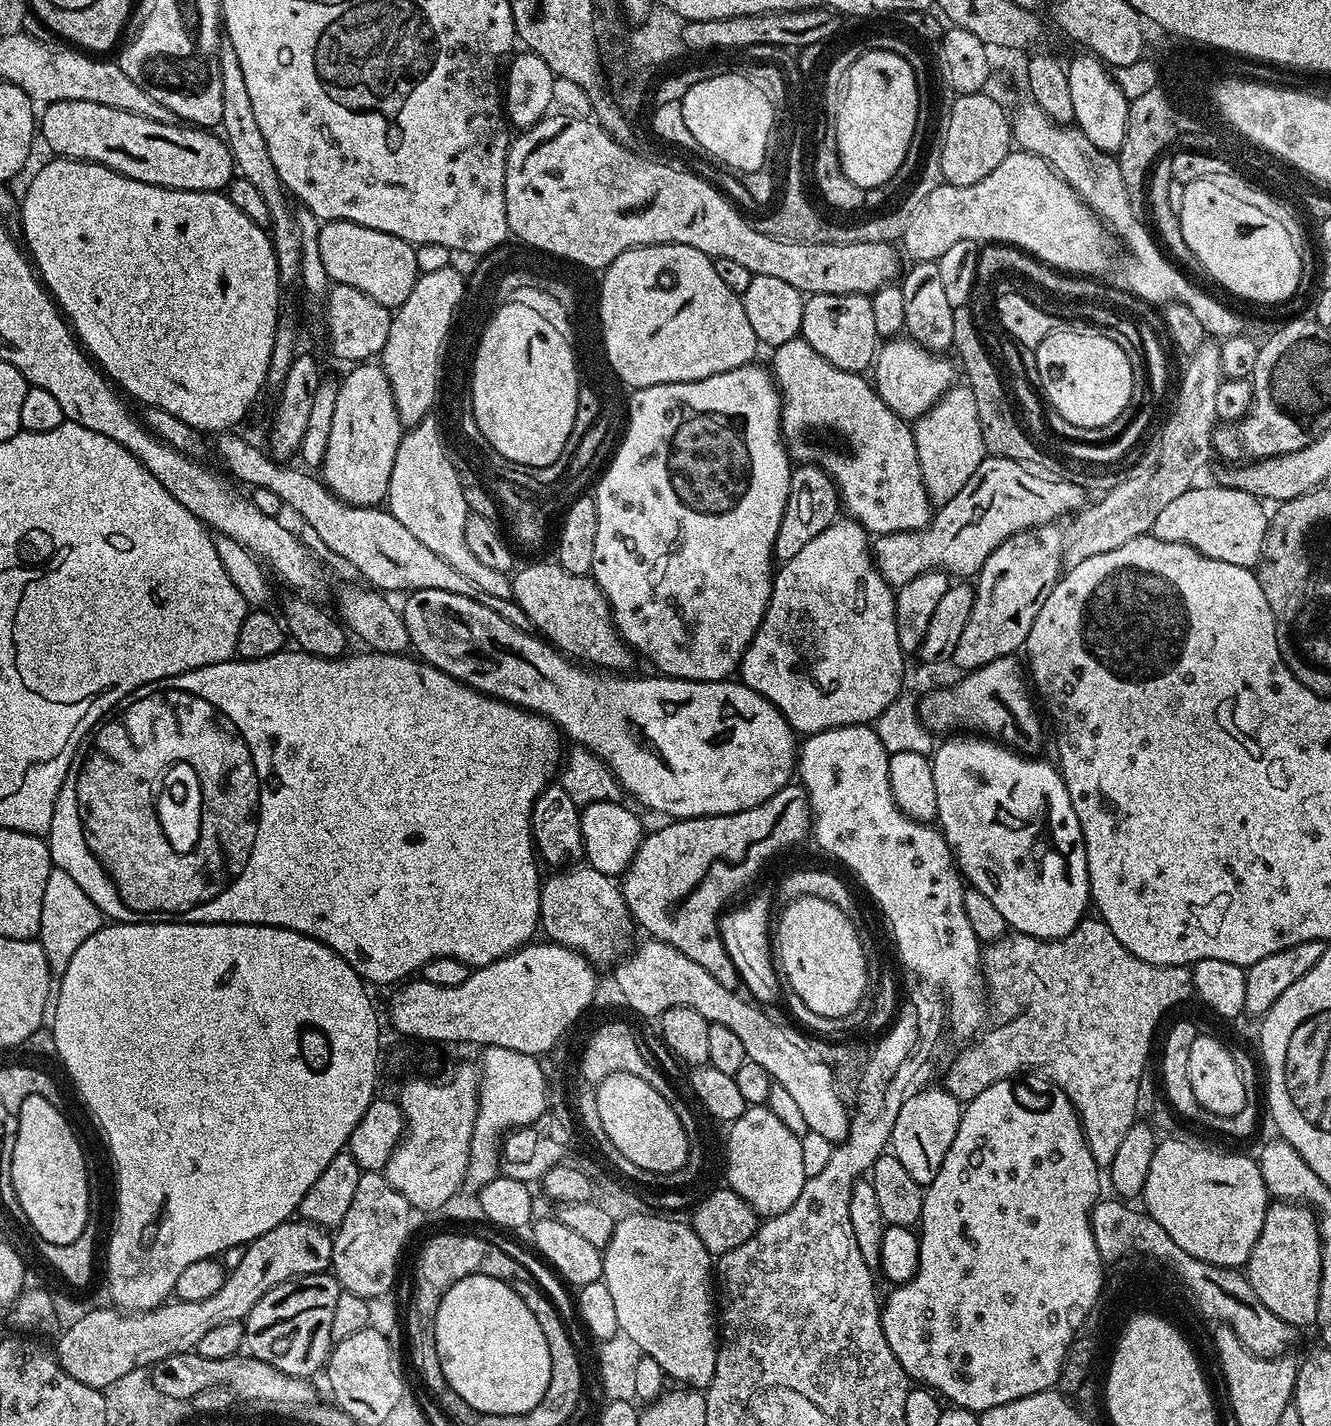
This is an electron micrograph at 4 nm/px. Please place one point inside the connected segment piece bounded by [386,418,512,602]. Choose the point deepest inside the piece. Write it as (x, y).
(425, 493)

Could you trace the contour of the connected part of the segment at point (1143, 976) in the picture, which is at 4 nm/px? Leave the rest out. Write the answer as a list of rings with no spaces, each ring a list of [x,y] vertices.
[[[1085,918],[1070,935],[1060,940],[1005,934],[983,949],[980,971],[987,999],[992,999],[990,1016],[997,1024],[989,1032],[981,1031],[969,1043],[973,1043],[969,1048],[962,1049],[953,1058],[942,1080],[943,1088],[956,1100],[967,1102],[978,1098],[978,1094],[982,1094],[986,1086],[994,1086],[994,1082],[1019,1077],[1019,1072],[1027,1068],[1037,1068],[1072,1101],[1094,1162],[1107,1170],[1114,1162],[1114,1153],[1122,1138],[1126,1138],[1126,1130],[1137,1123],[1138,1082],[1149,1067],[1148,1051],[1152,1048],[1152,1035],[1160,1019],[1175,1004],[1193,999],[1191,967],[1148,964],[1130,954],[1103,920]]]

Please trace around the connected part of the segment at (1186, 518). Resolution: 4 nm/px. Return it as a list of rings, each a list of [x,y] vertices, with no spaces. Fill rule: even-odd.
[[[1193,486],[1174,502],[1167,503],[1155,519],[1151,535],[1162,542],[1182,542],[1206,554],[1206,558],[1218,558],[1218,562],[1255,569],[1264,555],[1269,513],[1264,513],[1261,497],[1237,488],[1215,487]]]

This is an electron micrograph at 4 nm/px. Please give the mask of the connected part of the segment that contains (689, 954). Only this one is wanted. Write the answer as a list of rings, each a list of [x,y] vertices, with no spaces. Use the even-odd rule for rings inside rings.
[[[789,782],[782,790],[778,790],[778,794],[774,794],[774,798],[770,798],[766,802],[762,802],[758,806],[754,806],[750,810],[742,810],[734,814],[726,814],[725,816],[695,816],[692,820],[673,819],[665,828],[660,828],[657,832],[649,831],[644,837],[644,841],[640,843],[640,848],[636,851],[636,856],[632,860],[632,864],[622,877],[622,891],[624,893],[624,901],[628,907],[629,914],[634,917],[635,923],[645,928],[647,935],[653,940],[661,940],[670,946],[674,946],[674,950],[678,950],[682,954],[686,954],[686,958],[690,958],[690,962],[698,962],[698,966],[702,966],[702,970],[706,970],[712,975],[717,982],[722,982],[722,986],[735,989],[738,984],[736,975],[736,967],[734,962],[730,962],[730,954],[726,954],[724,943],[720,937],[720,918],[722,913],[737,899],[736,895],[759,874],[764,868],[764,863],[771,856],[779,854],[783,848],[788,848],[791,844],[800,844],[804,839],[809,839],[810,833],[814,828],[812,819],[812,808],[808,805],[808,791],[799,783]]]

